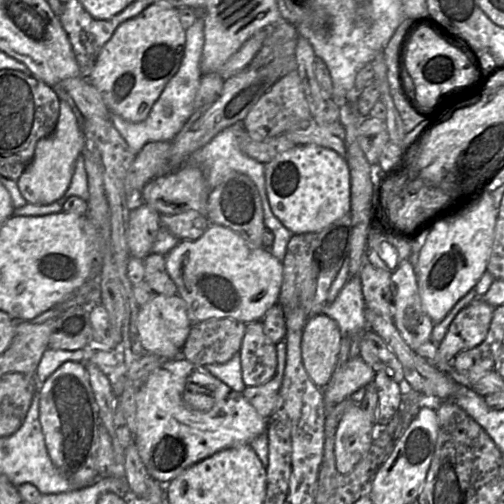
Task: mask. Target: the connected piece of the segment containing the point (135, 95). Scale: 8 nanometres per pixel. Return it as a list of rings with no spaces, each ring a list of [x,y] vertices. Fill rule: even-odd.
[[[167,2],[153,3],[117,27],[100,51],[88,78],[111,113],[130,122],[141,122],[147,118],[166,84],[180,67],[185,32],[177,8]]]

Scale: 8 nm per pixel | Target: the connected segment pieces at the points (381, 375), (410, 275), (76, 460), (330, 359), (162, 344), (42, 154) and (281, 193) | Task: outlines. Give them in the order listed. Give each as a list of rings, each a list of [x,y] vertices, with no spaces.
[[[384,371],[375,372],[373,384],[378,394],[376,426],[385,426],[398,411],[402,394],[397,382],[390,379]]]
[[[401,261],[398,267],[391,273],[391,278],[397,288],[394,300],[395,313],[393,322],[402,338],[415,352],[419,346],[430,340],[434,323],[422,306],[418,292],[417,276],[410,261]]]
[[[64,362],[40,385],[39,419],[52,463],[75,489],[93,483],[98,477],[97,449],[99,408],[89,374],[81,362]]]
[[[326,314],[309,317],[304,325],[302,362],[317,387],[325,387],[336,368],[341,332],[335,320]]]
[[[156,293],[147,303],[139,307],[137,328],[141,344],[148,353],[175,358],[182,352],[191,326],[186,303],[178,294],[166,296]]]
[[[61,99],[55,130],[37,142],[32,161],[17,180],[19,190],[27,202],[46,205],[59,200],[71,183],[76,159],[82,155],[84,146],[85,135],[77,118],[68,102]]]
[[[318,145],[295,146],[265,164],[265,188],[274,216],[292,234],[321,231],[351,210],[351,177],[346,160]]]

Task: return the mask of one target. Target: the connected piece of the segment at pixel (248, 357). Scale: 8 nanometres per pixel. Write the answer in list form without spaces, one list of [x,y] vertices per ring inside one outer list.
[[[262,320],[246,324],[239,354],[246,386],[264,384],[276,374],[276,344],[265,334]]]

